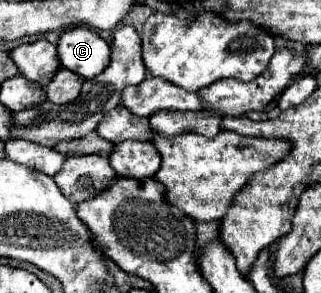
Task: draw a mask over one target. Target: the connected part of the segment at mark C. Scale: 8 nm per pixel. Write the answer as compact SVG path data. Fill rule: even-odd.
M85 26L65 30L57 42L57 56L63 68L87 80L95 78L107 68L109 54L109 44L97 32Z

